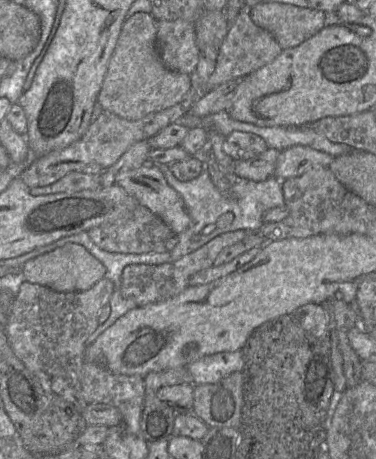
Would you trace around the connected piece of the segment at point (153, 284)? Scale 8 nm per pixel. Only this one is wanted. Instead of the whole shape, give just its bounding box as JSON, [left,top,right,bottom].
[121,230,249,306]

